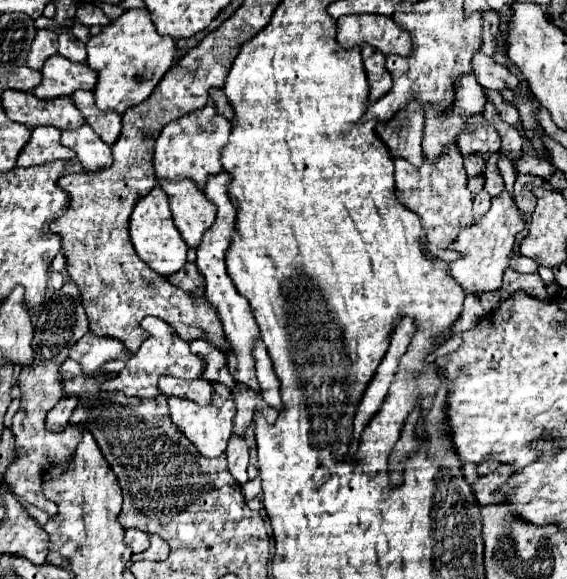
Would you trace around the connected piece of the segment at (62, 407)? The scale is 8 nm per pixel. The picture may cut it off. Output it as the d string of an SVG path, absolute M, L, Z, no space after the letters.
M64 396L48 414L46 414L46 428L50 432L62 432L70 420L72 410L76 408L78 398L76 396Z

